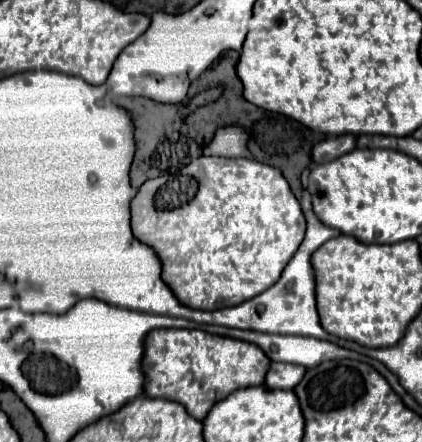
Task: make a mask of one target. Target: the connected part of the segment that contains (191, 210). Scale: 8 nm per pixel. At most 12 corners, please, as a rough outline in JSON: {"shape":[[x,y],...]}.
{"shape":[[201,156],[131,228],[189,308],[275,284],[307,222],[283,174]]}

